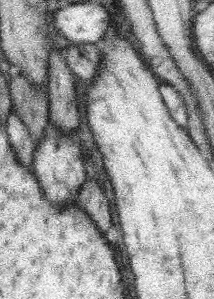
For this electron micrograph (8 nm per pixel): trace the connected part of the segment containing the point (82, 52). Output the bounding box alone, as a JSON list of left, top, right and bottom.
[62,43,100,84]

